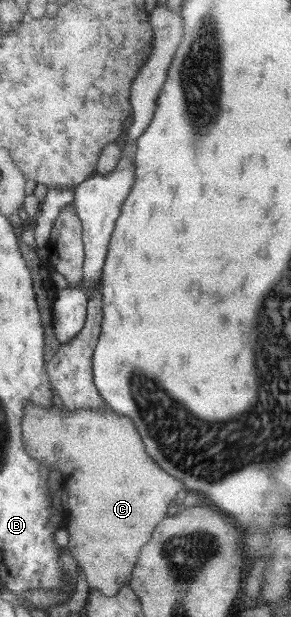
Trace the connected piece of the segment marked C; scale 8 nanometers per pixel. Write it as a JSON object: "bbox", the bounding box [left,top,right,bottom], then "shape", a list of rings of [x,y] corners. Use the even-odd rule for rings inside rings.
{"bbox":[21,401,186,597],"shape":[[[27,401],[21,431],[27,451],[51,471],[61,471],[64,477],[70,493],[67,519],[70,542],[67,548],[77,556],[89,589],[99,590],[109,597],[119,594],[123,587],[130,585],[141,552],[167,517],[179,491],[186,488],[185,482],[161,468],[145,449],[135,422],[107,404],[101,409],[71,411],[66,406],[61,410],[54,405],[41,407]]]}

